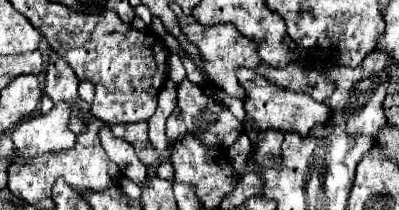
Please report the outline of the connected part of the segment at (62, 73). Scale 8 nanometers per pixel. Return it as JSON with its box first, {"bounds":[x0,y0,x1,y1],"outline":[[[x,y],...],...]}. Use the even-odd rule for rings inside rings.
{"bounds":[43,51,77,103],"outline":[[[49,51],[51,55],[51,63],[47,67],[47,75],[45,75],[45,85],[43,91],[45,95],[49,95],[55,103],[57,101],[67,101],[67,103],[75,103],[77,101],[77,77],[73,73],[73,69],[69,69],[69,65],[65,65],[63,59],[59,59],[53,51]]]}

